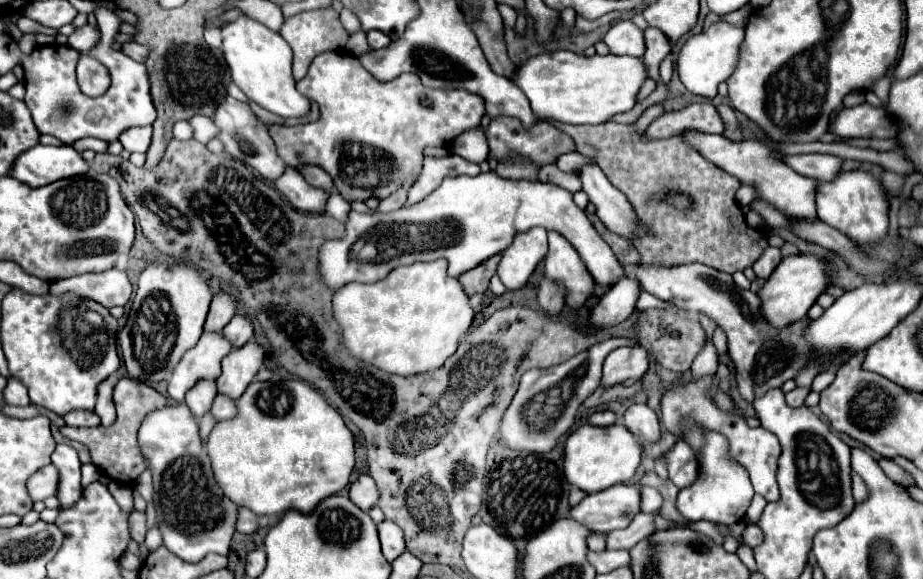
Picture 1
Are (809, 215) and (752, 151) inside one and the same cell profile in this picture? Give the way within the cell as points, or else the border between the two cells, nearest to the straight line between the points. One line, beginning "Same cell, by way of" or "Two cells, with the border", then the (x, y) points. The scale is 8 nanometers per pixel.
Same cell, by way of (777, 186)

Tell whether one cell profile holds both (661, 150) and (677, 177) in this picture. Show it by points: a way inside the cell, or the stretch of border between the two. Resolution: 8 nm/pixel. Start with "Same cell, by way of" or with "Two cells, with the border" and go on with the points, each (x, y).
Same cell, by way of (669, 162)

